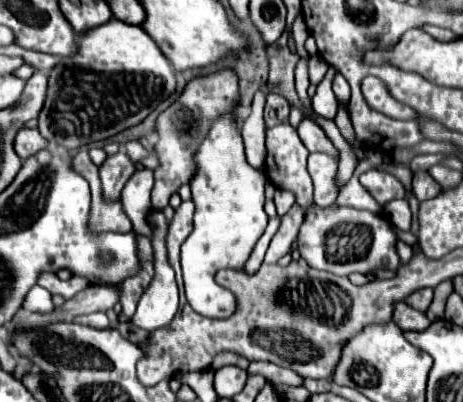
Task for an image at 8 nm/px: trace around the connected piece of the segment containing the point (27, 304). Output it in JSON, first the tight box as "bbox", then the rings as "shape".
{"bbox":[24,286,54,314],"shape":[[[34,286],[34,288],[28,292],[26,300],[24,300],[24,308],[30,310],[30,312],[42,312],[42,314],[52,312],[52,310],[54,310],[52,296],[50,296],[44,288]]]}

